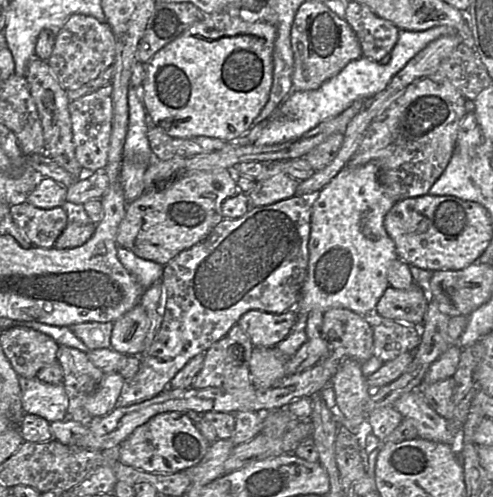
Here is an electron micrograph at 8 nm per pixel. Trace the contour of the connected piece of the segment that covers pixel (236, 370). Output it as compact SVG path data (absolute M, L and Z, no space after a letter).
M225 336L203 354L203 366L194 378L192 388L256 390L251 381L249 362L244 359L244 349L234 340Z

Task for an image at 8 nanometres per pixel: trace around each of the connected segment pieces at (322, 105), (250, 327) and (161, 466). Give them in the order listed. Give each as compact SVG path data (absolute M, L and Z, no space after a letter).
M437 26L424 31L400 30L397 43L390 52L388 64L378 64L365 56L349 62L339 73L324 82L318 89L292 91L268 117L255 145L265 146L289 142L300 138L320 123L349 108L355 101L367 99L382 91L391 79L430 42L442 36L455 34L449 26Z
M295 309L282 314L251 310L241 316L237 325L248 335L254 347L275 347L298 324Z
M164 412L136 428L119 445L119 461L145 472L174 474L197 465L210 445L185 413Z

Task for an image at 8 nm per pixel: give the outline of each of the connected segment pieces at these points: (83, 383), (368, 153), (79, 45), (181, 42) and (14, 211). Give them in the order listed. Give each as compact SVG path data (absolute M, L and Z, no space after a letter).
M59 346L57 361L64 375L64 386L68 396L68 417L86 424L90 417L84 410L85 399L99 385L104 373L84 353L76 348Z
M430 78L416 80L371 122L348 164L376 163L379 183L394 202L428 194L451 159L459 126L467 114L466 101L450 85L436 83Z
M73 14L55 35L52 53L47 63L58 82L65 89L75 89L98 77L113 65L116 42L111 27L106 22L83 14Z
M229 11L204 15L204 17L190 26L184 33L160 49L146 63L146 76L142 84L142 102L152 124L161 128L166 134L175 138L208 137L223 142L232 142L245 135L253 126L254 119L259 115L269 99L273 79L273 51L277 28L267 21L248 21L242 17L244 13Z
M26 200L10 205L12 219L25 238L33 246L54 247L58 236L68 223L67 214L61 206L42 209Z

